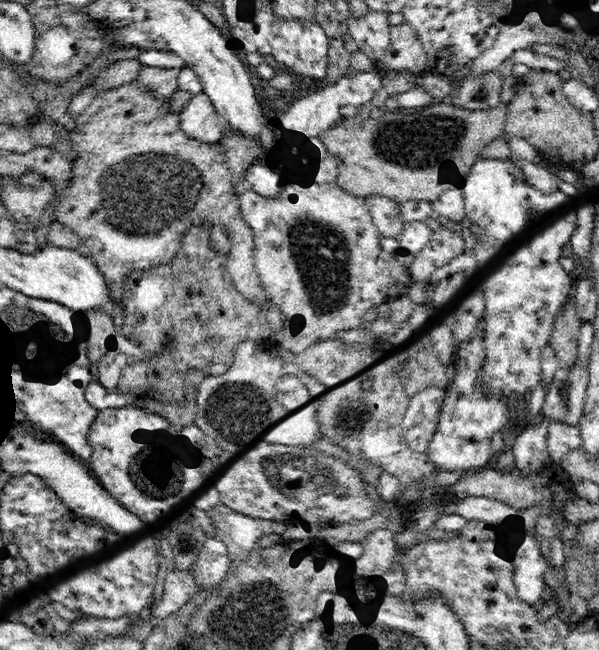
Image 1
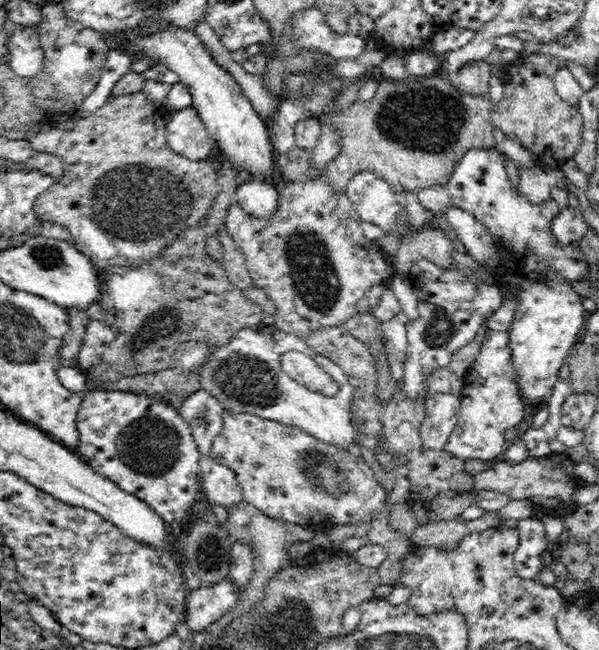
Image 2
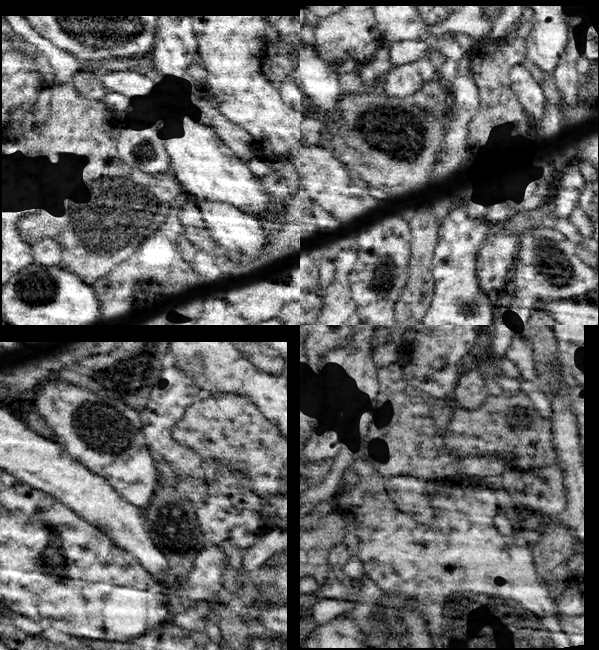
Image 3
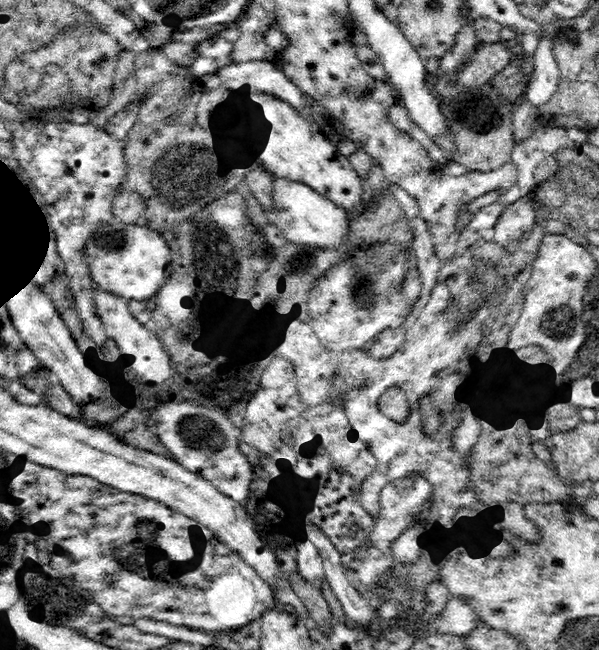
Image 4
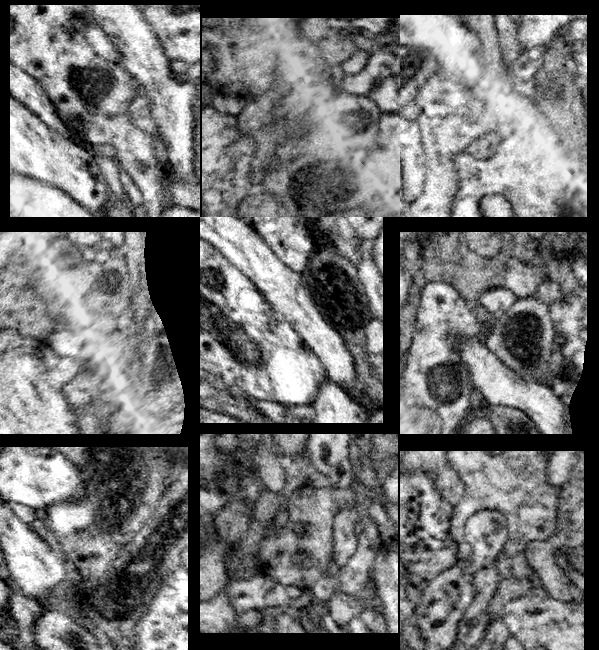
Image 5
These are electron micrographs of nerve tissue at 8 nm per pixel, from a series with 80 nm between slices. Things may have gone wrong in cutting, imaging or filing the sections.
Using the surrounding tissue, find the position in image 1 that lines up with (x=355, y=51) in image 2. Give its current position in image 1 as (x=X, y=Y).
(x=356, y=81)

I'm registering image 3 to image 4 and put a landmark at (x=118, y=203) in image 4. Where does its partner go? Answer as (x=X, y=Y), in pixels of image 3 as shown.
(x=43, y=246)

